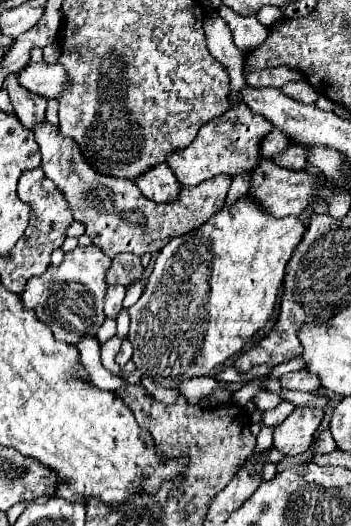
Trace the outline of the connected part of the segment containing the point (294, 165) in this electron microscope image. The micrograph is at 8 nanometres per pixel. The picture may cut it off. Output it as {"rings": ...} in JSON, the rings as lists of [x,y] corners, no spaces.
{"rings":[[[291,144],[289,146],[289,150],[285,150],[285,154],[279,154],[277,158],[273,158],[279,166],[283,166],[283,168],[289,168],[289,170],[305,170],[307,168],[307,162],[309,162],[309,158],[307,158],[307,150],[303,148],[303,146],[299,146],[299,144]]]}

